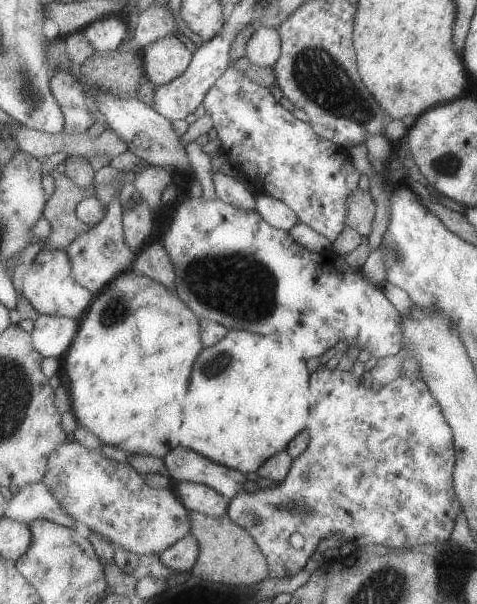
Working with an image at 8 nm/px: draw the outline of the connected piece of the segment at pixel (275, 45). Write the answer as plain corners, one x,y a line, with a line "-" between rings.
258,28
245,44
249,62
259,67
270,68
280,56
281,42
275,28

